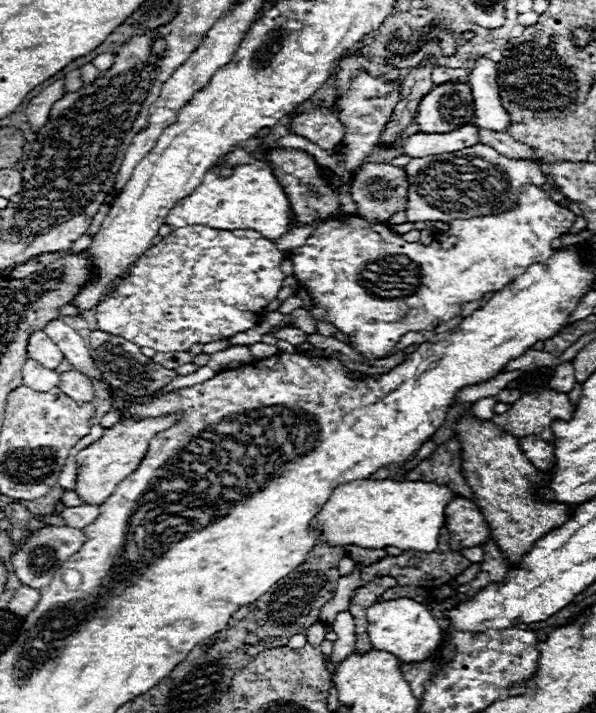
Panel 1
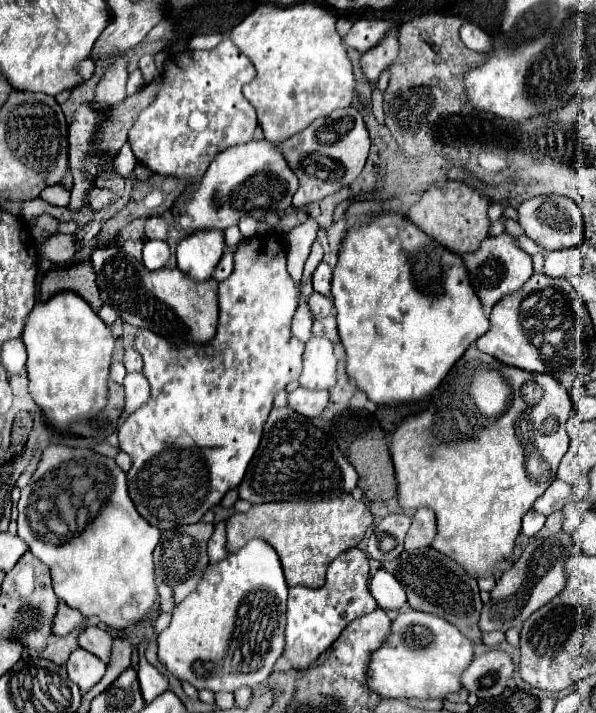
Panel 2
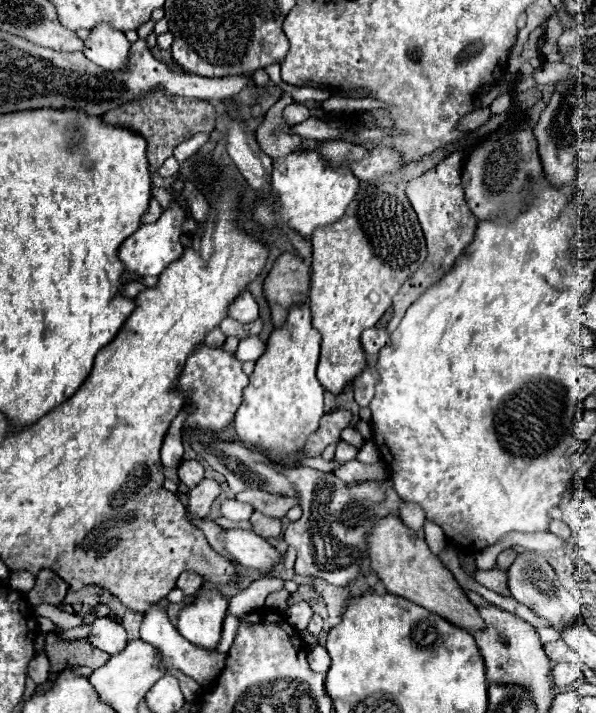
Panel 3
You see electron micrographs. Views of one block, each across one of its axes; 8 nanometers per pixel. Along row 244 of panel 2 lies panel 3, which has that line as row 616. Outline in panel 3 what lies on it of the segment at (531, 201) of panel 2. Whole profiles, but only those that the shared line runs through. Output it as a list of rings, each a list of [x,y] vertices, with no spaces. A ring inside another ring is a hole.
[[[522,552],[516,556],[512,566],[508,568],[508,588],[520,604],[526,604],[528,608],[532,608],[538,616],[546,618],[554,628],[562,628],[572,620],[580,618],[578,600],[566,588],[560,586],[552,566],[534,552]]]

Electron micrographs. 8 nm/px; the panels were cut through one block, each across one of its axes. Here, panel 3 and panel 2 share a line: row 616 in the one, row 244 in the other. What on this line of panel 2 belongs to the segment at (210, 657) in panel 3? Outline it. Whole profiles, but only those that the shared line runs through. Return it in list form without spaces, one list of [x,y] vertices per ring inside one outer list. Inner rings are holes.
[[[146,240],[142,250],[142,260],[148,270],[162,268],[170,258],[170,248],[164,240]]]

